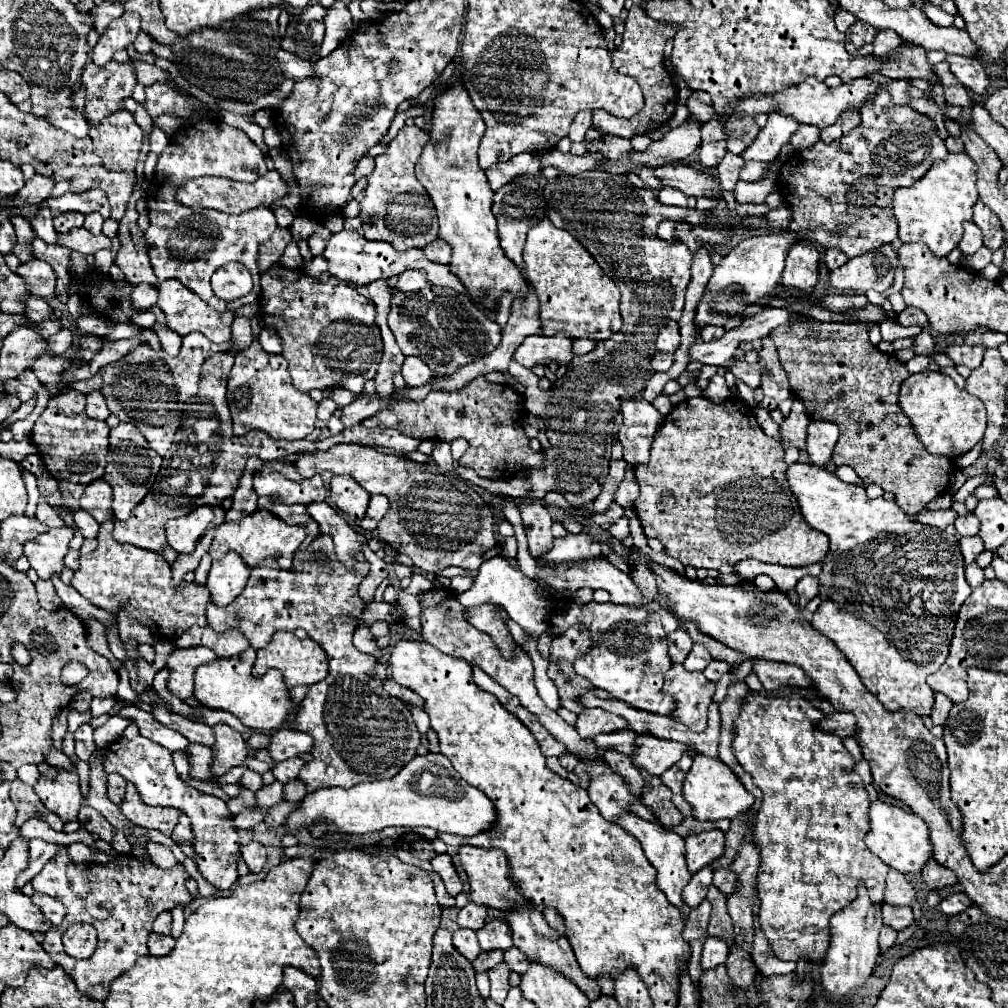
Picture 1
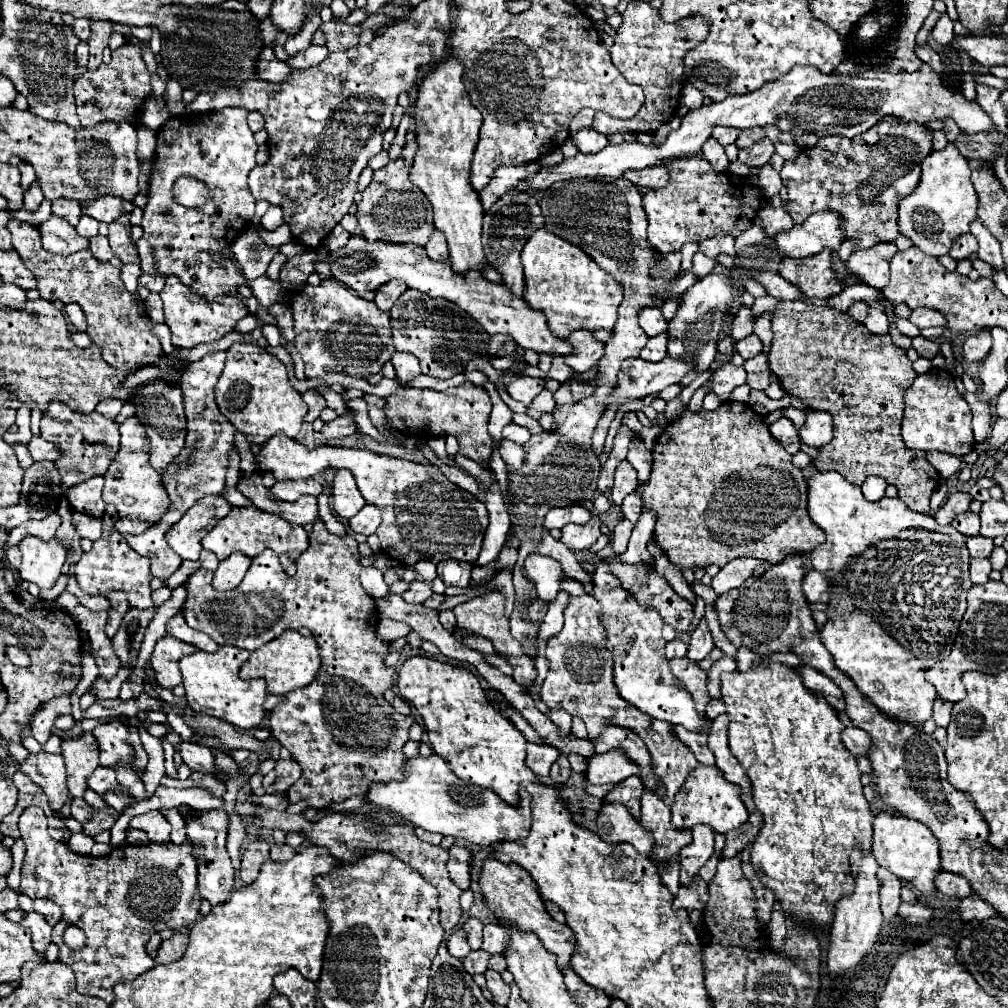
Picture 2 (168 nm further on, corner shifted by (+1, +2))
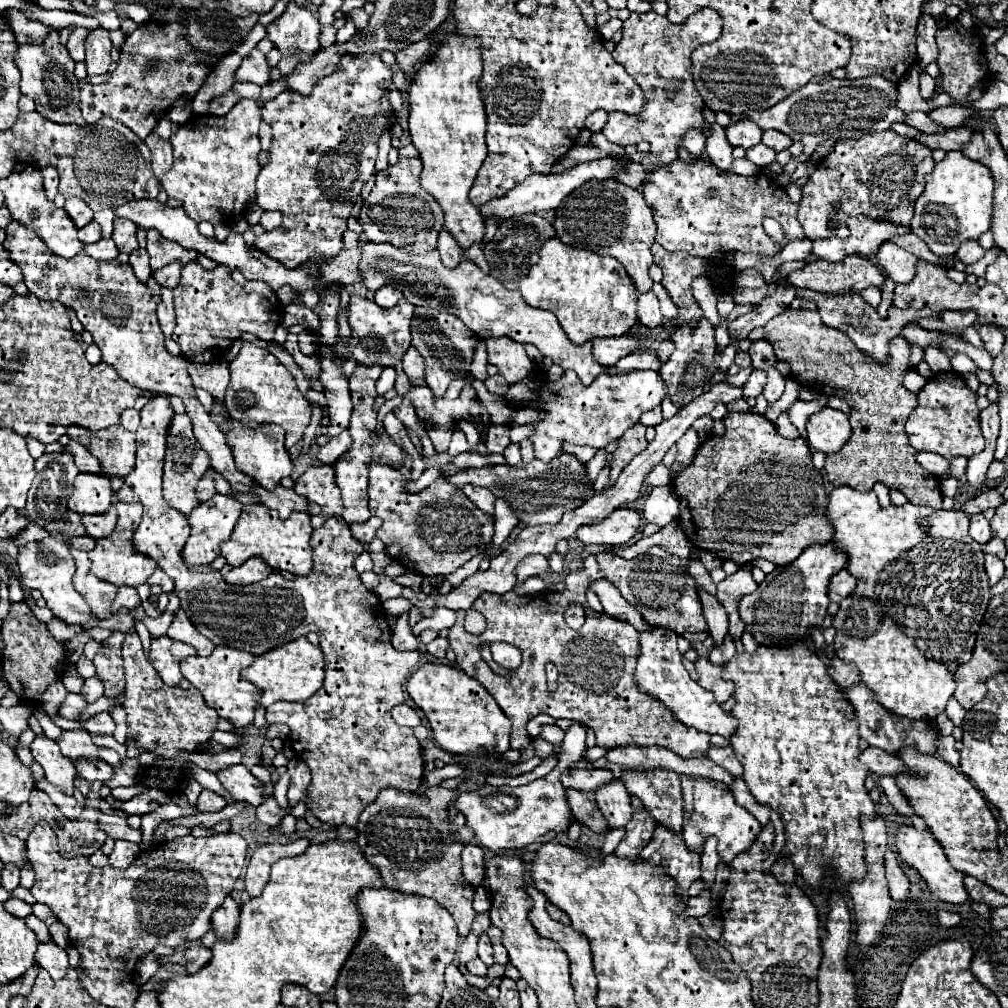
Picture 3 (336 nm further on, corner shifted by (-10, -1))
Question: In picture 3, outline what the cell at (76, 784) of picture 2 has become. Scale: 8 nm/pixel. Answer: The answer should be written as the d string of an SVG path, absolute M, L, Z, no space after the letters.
M75 728L67 730L57 738L57 744L63 752L63 756L71 758L73 762L77 758L97 758L97 746L93 744L89 732L85 728Z

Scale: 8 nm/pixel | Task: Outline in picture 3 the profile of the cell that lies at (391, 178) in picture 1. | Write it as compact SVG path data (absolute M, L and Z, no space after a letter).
M399 156L397 164L377 174L371 194L361 206L361 224L369 242L389 242L393 246L405 246L413 242L427 242L431 248L437 244L437 234L443 230L443 212L435 198L419 184L421 160Z

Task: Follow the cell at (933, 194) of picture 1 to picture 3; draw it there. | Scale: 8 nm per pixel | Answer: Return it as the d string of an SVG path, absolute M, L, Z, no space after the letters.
M947 152L947 156L935 164L933 172L925 178L925 190L915 202L915 216L911 230L927 242L929 250L937 256L953 256L963 240L977 240L979 234L991 228L993 210L993 176L981 162L969 160L959 152Z

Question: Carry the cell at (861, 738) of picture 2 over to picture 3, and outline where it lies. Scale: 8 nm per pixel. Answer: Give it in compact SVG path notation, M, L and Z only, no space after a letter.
M869 746L867 750L861 752L859 760L877 776L899 776L899 774L909 774L905 762L897 756L887 754L885 750Z

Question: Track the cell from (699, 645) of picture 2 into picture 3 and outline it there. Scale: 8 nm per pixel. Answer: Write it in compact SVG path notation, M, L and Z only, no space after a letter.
M699 588L699 600L703 606L703 616L709 624L709 634L715 640L715 644L723 644L723 638L727 634L727 614L725 608L721 606L721 602L717 600L717 596L705 592L703 588Z

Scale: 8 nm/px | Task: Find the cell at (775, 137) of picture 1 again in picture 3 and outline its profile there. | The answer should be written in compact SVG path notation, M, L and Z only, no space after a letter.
M757 144L757 146L753 146L753 148L747 150L747 156L745 156L745 158L751 160L755 166L763 168L763 166L773 164L773 162L775 162L775 156L777 156L775 150L771 150L771 148L765 146L765 144Z

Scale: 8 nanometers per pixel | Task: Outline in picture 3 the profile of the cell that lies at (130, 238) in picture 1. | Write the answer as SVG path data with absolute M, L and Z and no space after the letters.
M115 218L115 228L113 228L113 240L119 248L119 252L131 254L137 248L137 226L135 222L127 220L127 218Z

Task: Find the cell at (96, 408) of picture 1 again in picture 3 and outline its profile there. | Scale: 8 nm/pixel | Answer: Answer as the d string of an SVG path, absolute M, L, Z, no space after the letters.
M125 410L123 414L121 414L121 426L125 428L125 430L129 430L129 432L135 432L137 430L137 426L139 426L139 412L137 410Z

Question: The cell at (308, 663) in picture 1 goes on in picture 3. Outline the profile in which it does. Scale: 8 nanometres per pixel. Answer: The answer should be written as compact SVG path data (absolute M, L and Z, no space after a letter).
M305 636L283 644L279 648L273 648L265 652L263 656L257 656L255 662L241 670L243 678L251 680L259 690L259 704L269 706L273 702L303 702L309 696L315 694L315 690L323 684L323 652L319 646L313 646Z

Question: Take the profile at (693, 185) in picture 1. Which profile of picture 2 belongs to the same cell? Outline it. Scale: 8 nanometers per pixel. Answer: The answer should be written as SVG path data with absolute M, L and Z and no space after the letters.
M656 165L650 169L640 169L640 171L630 171L628 181L632 181L636 187L646 187L646 189L660 189L668 183L668 169L664 165Z

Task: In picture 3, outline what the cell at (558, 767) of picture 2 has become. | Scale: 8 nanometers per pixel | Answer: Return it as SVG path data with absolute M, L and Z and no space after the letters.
M567 790L567 798L569 798L569 804L571 804L571 810L573 814L577 816L577 820L585 826L589 826L593 832L597 834L605 834L609 830L609 824L607 820L603 818L601 810L597 806L593 806L593 802L583 794L583 792L577 792L577 790Z

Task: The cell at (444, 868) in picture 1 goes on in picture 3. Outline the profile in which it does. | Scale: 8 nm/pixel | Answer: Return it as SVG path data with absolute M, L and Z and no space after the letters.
M467 844L463 848L463 876L469 884L479 886L485 880L485 858L483 848L477 844Z

